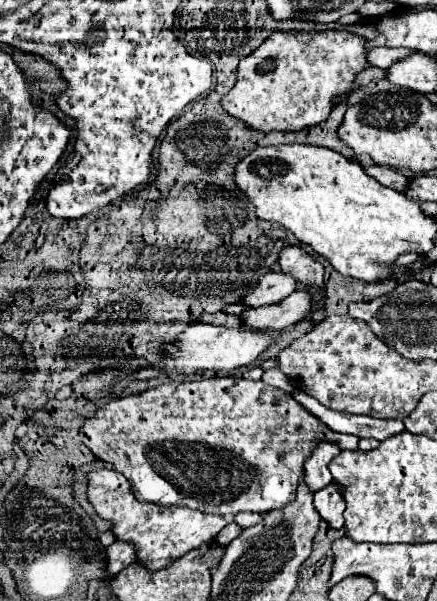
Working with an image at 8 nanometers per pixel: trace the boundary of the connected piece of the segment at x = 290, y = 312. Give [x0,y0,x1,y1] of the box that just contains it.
[243,291,313,331]

